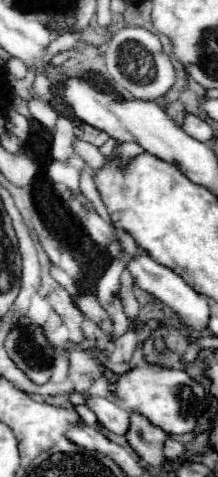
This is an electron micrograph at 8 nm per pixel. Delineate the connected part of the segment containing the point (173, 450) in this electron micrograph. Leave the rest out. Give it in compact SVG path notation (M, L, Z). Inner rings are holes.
M166 438L166 442L164 442L164 454L166 454L168 458L178 460L178 458L182 456L182 452L184 452L184 446L182 446L180 442L176 442L176 440L172 440L172 438Z

